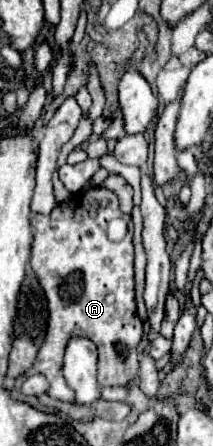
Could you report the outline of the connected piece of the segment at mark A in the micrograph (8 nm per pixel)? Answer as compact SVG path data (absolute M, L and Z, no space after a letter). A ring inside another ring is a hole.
M96 187L88 191L74 193L66 203L54 207L48 215L32 215L32 271L40 279L48 299L48 329L42 347L38 349L34 365L26 371L26 375L44 375L50 383L48 395L66 403L74 403L72 391L66 387L66 381L60 377L62 357L66 343L72 337L88 337L98 347L98 383L100 387L126 387L130 389L132 381L138 381L138 343L142 339L142 321L136 315L134 301L134 247L132 247L132 219L122 213L118 207L118 195L106 187ZM100 201L108 201L106 207L100 207ZM122 217L128 223L128 235L122 241L110 241L106 235L108 221Z

